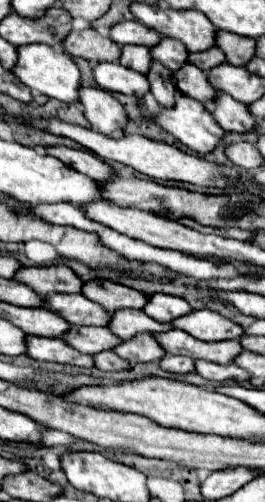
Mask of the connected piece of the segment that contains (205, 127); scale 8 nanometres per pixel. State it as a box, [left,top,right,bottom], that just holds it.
[154,94,226,154]

